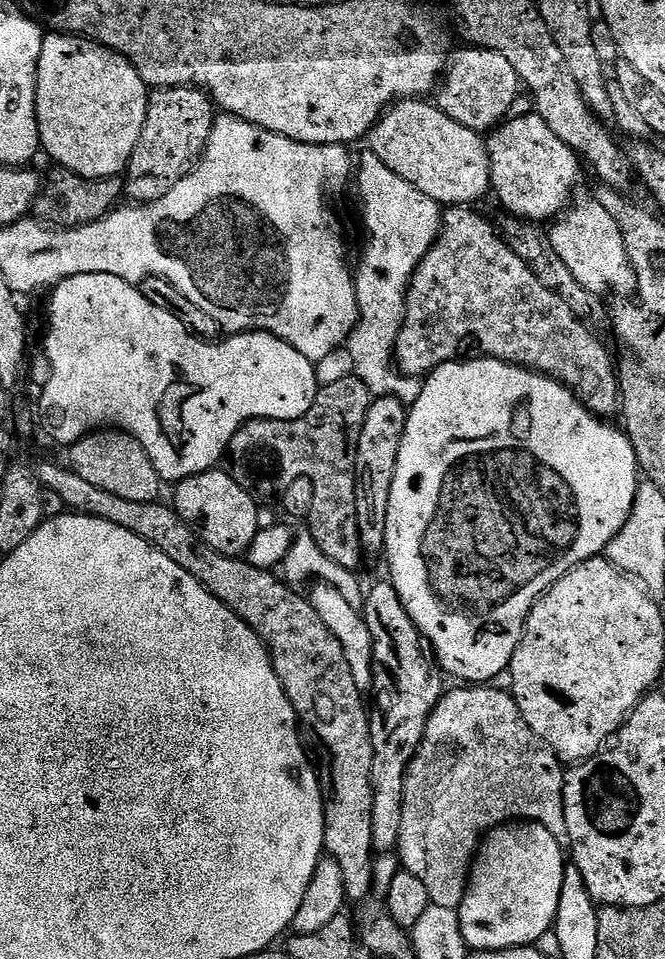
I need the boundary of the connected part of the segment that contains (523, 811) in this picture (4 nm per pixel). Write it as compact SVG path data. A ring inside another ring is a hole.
M456 686L453 690L445 691L440 697L438 706L430 714L428 725L426 726L426 734L422 738L422 742L416 751L416 757L410 762L408 773L406 774L406 790L402 798L402 834L398 845L398 855L403 871L414 874L414 878L418 878L426 886L426 894L430 894L432 903L438 906L446 906L447 908L459 909L462 898L468 889L468 873L472 870L472 861L475 857L477 848L480 847L480 841L485 835L494 828L499 828L502 824L509 822L531 822L533 824L541 824L546 826L546 830L550 830L550 834L554 834L554 838L558 838L558 842L564 846L568 843L568 831L566 830L566 810L564 809L564 773L565 765L556 757L546 742L542 742L542 738L538 738L538 734L534 734L534 730L530 730L530 726L526 726L526 718L522 718L522 710L518 710L516 700L512 697L511 691L500 688L492 688L496 686Z

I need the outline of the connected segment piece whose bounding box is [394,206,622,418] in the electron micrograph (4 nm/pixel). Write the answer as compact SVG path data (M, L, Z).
M448 206L443 209L440 233L432 249L422 258L408 283L406 314L398 334L394 364L406 376L427 377L438 366L451 364L461 354L473 353L489 360L519 364L543 376L551 376L576 395L577 400L601 418L617 415L621 407L618 368L612 364L608 348L595 336L585 321L579 320L570 306L554 290L542 282L518 258L503 235L484 216L468 206Z

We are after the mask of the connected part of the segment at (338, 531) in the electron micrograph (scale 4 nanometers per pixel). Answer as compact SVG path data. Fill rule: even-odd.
M356 375L344 378L340 382L331 383L321 387L316 393L314 402L310 406L310 410L303 415L302 418L294 420L248 420L238 430L238 434L234 434L231 444L228 445L227 455L232 456L232 468L230 467L231 475L235 476L236 480L246 489L247 492L251 493L253 499L262 501L270 498L279 497L280 489L283 489L291 484L292 481L296 481L298 477L306 476L310 478L310 482L313 483L314 497L313 505L311 506L311 512L306 517L306 524L308 524L308 534L312 537L315 544L322 550L330 559L343 568L357 571L359 564L364 558L364 551L361 546L360 535L358 534L358 502L357 502L357 448L358 438L360 437L360 431L362 426L366 422L366 414L370 410L370 406L373 402L373 395L370 390L366 390L366 386Z

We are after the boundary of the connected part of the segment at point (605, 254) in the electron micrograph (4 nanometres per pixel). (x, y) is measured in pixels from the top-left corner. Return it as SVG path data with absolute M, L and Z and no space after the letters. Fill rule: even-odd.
M599 199L578 200L560 213L551 225L552 232L547 233L554 254L566 262L566 270L570 270L570 274L574 274L574 278L586 290L597 294L635 293L636 271L628 261L624 235L622 230L618 230L618 222L614 222L612 215L600 205Z

